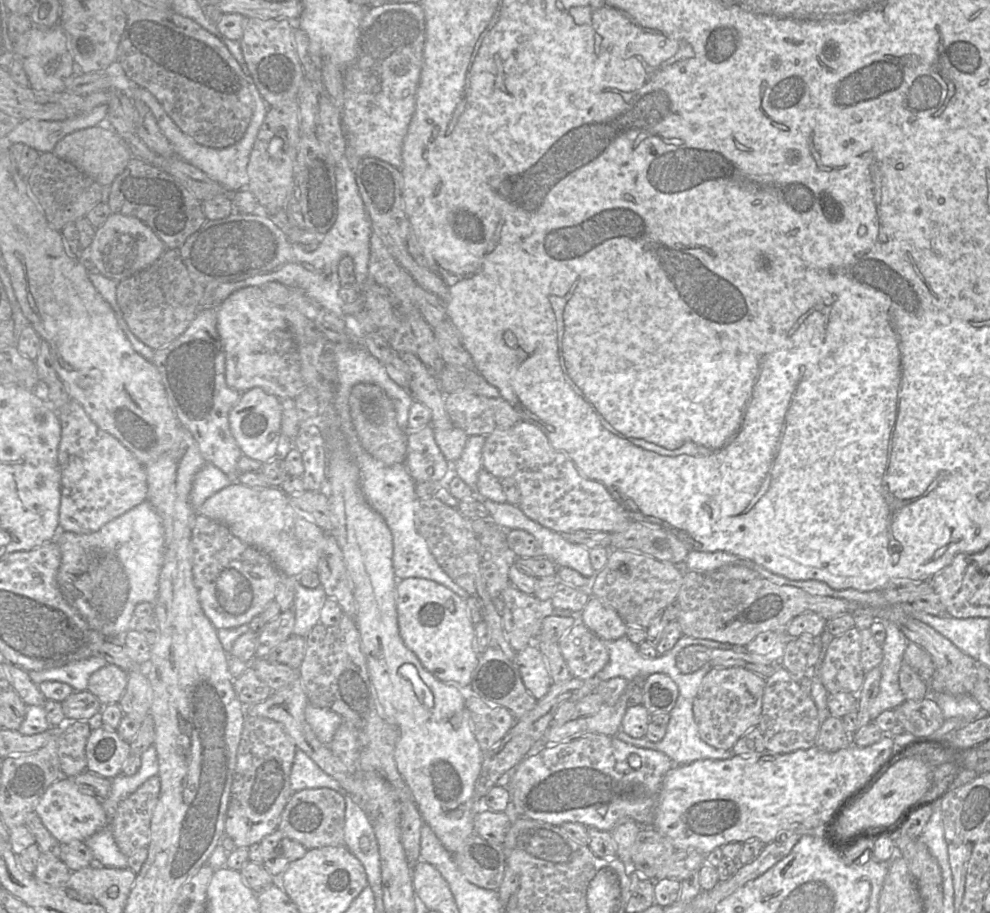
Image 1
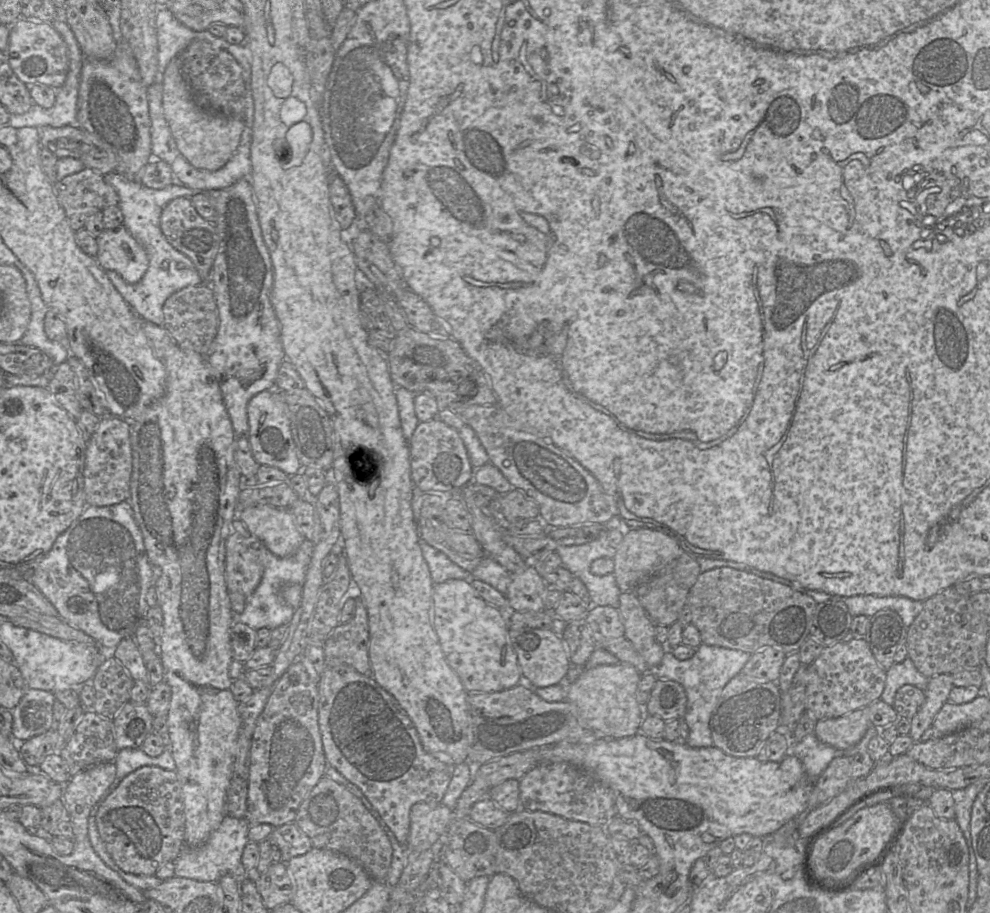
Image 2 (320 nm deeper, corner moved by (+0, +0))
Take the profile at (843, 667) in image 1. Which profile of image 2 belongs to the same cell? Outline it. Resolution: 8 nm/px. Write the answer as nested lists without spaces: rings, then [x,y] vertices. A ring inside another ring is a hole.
[[[854,638],[847,643],[843,643],[840,641],[831,646],[824,647],[821,654],[809,666],[807,666],[806,711],[812,714],[814,718],[816,718],[816,720],[821,720],[840,717],[859,708],[869,706],[871,703],[881,698],[881,695],[885,687],[885,681],[886,681],[886,671],[883,670],[876,661],[870,649],[870,646],[865,638]]]

